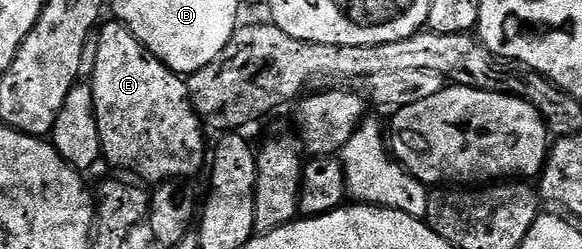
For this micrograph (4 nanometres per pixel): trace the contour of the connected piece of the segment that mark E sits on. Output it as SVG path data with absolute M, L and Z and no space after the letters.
M109 22L97 28L96 69L88 80L100 133L101 158L114 167L135 171L139 180L150 185L189 180L189 175L207 166L208 143L206 147L207 132L194 110L187 80L169 71L125 25Z

